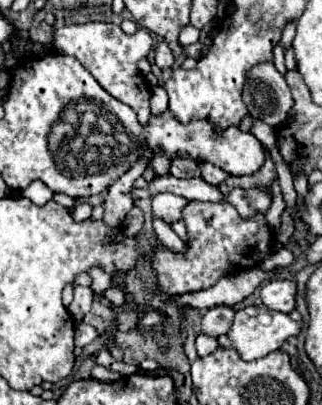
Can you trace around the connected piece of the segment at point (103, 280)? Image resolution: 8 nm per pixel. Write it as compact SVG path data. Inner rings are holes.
M91 267L89 277L93 279L91 287L95 289L95 293L103 293L111 285L111 275L107 275L101 267Z

